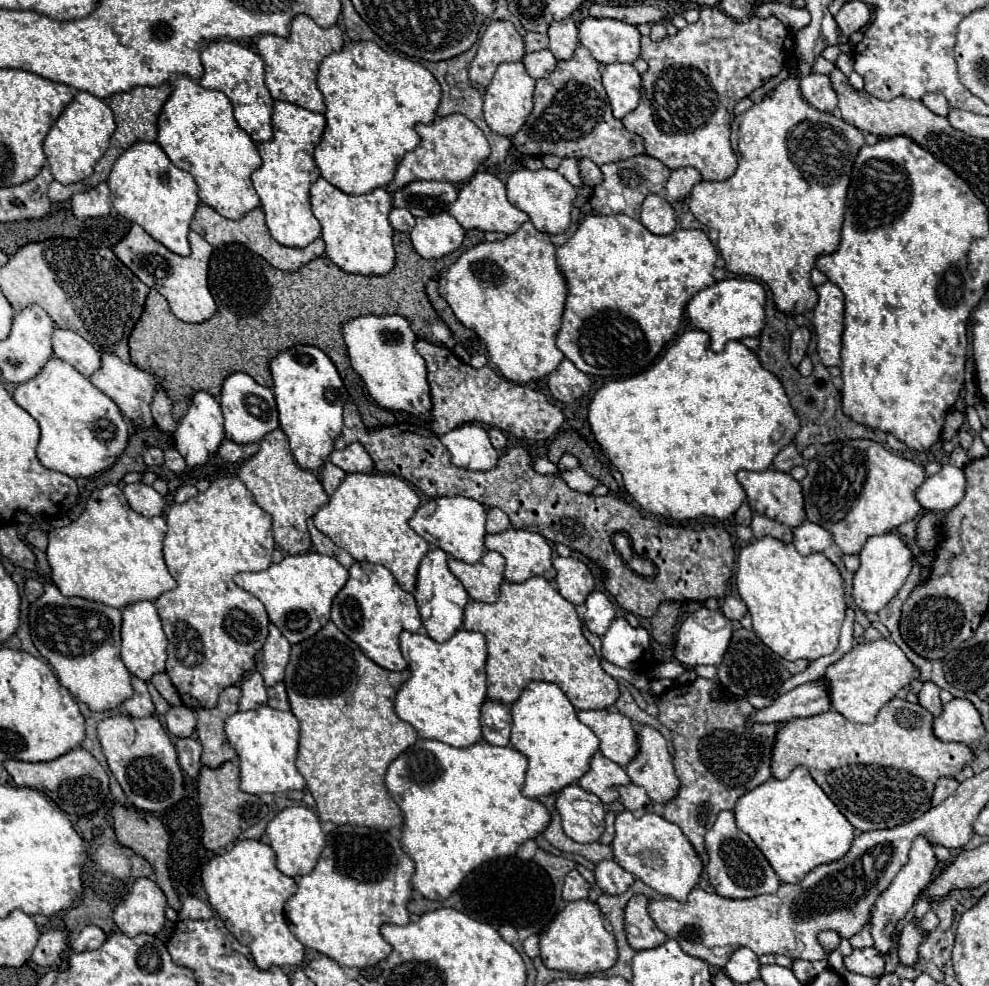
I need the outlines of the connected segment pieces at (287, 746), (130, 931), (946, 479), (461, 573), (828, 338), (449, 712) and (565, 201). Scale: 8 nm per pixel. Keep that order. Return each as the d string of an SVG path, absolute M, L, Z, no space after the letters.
M261 706L249 712L235 712L225 720L225 736L239 756L241 790L247 794L289 792L305 788L305 780L295 768L299 722L291 712L273 710L269 706Z
M137 878L131 894L113 910L113 922L129 938L137 934L157 934L165 924L165 906L167 906L167 900L159 890L159 886L149 878Z
M951 464L943 466L937 474L925 478L925 482L915 490L917 502L923 510L931 512L947 512L957 502L961 502L965 494L965 474L961 468Z
M485 552L485 556L475 564L467 564L467 562L461 562L455 558L449 560L451 574L455 578L459 578L459 582L465 586L467 594L477 602L495 602L499 598L499 584L503 582L503 568L505 568L505 558L497 552Z
M825 282L815 288L819 302L813 310L813 326L817 330L817 356L825 366L841 364L841 334L843 334L843 292Z
M403 630L399 636L403 658L409 664L411 676L409 680L399 688L395 696L395 712L403 722L409 722L421 738L431 738L445 742L455 748L473 746L481 740L481 724L479 724L479 710L485 702L485 658L487 658L487 646L485 636L481 632L469 632L469 630L457 630L447 642L435 642L423 632L407 632Z
M521 168L521 170L515 170L513 174L509 174L505 186L507 186L509 202L513 206L517 206L519 210L527 212L529 220L533 222L533 226L539 232L559 234L559 232L567 230L567 226L571 222L571 206L573 206L573 200L577 196L577 190L557 170Z

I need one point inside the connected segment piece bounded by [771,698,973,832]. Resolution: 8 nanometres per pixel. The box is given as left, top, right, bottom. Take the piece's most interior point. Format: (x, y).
(881, 775)

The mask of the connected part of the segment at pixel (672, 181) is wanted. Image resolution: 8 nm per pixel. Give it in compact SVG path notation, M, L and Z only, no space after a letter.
M679 168L673 170L667 184L665 184L665 196L669 202L677 202L677 200L685 200L693 186L701 182L701 174L695 168Z

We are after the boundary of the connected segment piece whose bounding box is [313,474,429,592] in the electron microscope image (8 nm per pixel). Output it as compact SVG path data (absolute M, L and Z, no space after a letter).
M347 474L329 502L317 510L313 522L355 560L383 564L405 592L413 592L417 566L429 550L429 544L407 524L419 502L417 492L393 474Z

